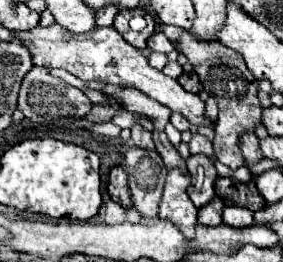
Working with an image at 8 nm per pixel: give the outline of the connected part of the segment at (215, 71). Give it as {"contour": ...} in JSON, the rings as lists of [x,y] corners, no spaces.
{"contour":[[[182,31],[178,37],[178,47],[180,47],[180,53],[184,53],[186,59],[194,65],[194,71],[198,73],[204,89],[210,93],[210,97],[214,97],[218,101],[220,113],[218,113],[218,119],[214,125],[214,131],[216,131],[214,153],[220,163],[228,165],[230,169],[238,169],[240,165],[244,165],[244,157],[242,157],[240,145],[238,145],[240,133],[262,125],[262,121],[260,121],[262,105],[258,101],[258,81],[256,81],[256,77],[252,77],[252,73],[248,73],[248,67],[244,65],[244,59],[240,57],[240,53],[236,53],[228,47],[222,47],[216,39],[200,41],[192,33]]]}

